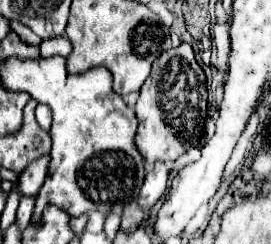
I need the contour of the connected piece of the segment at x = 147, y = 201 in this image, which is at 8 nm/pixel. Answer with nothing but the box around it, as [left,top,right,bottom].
[138,163,170,211]

